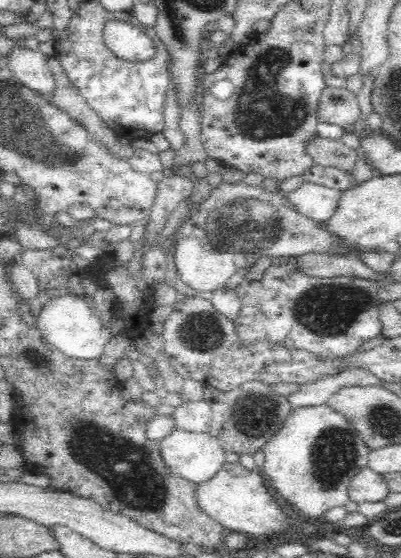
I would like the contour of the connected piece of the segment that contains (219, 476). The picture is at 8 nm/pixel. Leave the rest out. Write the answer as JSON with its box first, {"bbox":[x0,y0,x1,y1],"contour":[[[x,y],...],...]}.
{"bbox":[195,463,297,535],"contour":[[[238,463],[219,469],[207,481],[195,483],[195,502],[209,520],[242,535],[263,535],[277,529],[296,529],[297,525],[265,489],[261,471],[247,471]]]}

